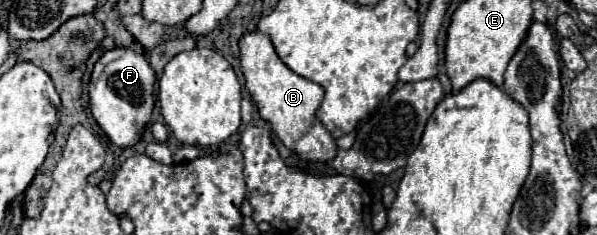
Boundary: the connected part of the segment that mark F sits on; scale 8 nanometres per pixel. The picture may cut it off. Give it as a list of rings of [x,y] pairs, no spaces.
[[[115,47],[105,51],[93,67],[89,79],[89,107],[95,121],[117,147],[131,147],[141,139],[143,127],[151,117],[155,99],[155,71],[145,53],[135,47]]]

